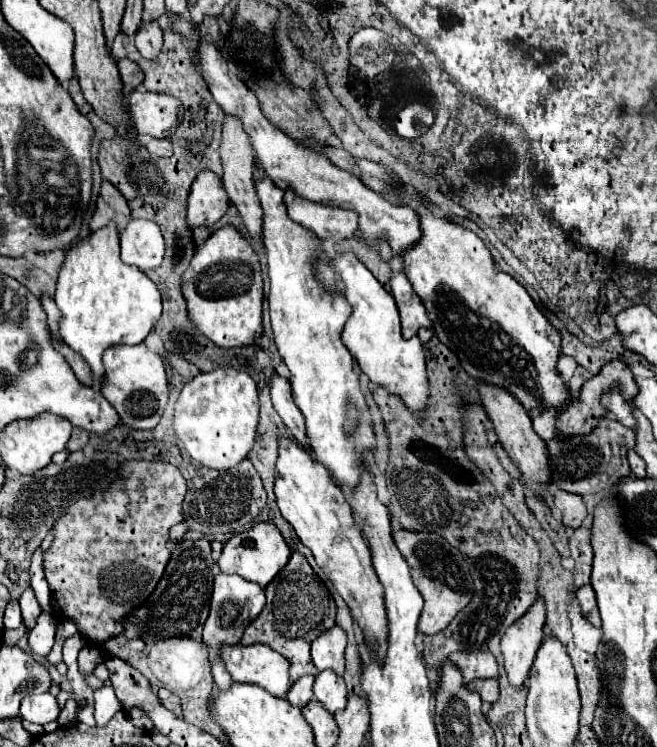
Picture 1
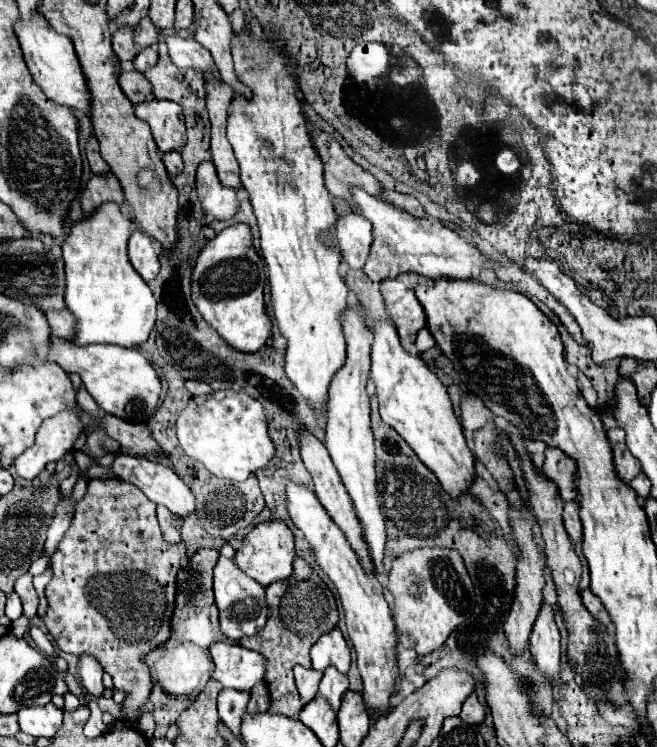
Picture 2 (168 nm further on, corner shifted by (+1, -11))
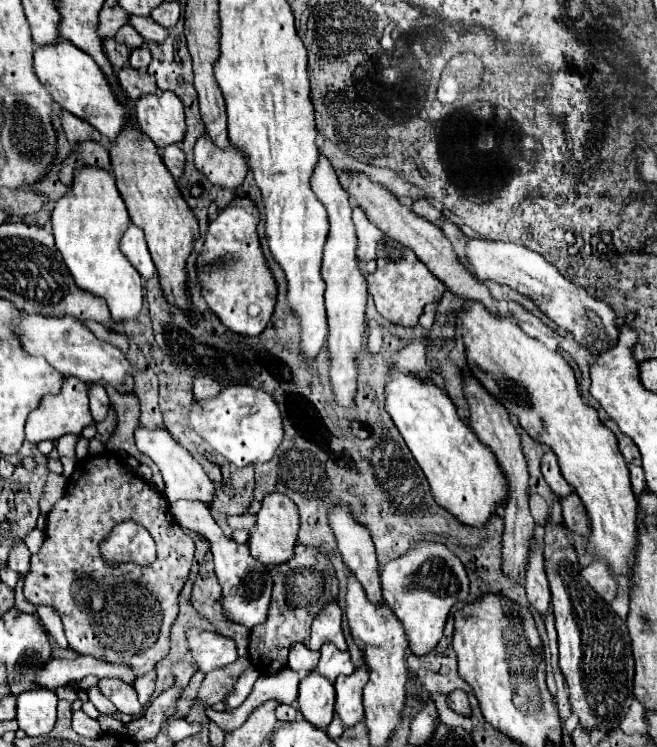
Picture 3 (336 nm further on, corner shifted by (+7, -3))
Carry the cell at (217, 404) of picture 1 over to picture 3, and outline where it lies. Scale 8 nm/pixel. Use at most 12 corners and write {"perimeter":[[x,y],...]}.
{"perimeter":[[228,386],[196,402],[194,432],[238,468],[284,436],[274,396]]}

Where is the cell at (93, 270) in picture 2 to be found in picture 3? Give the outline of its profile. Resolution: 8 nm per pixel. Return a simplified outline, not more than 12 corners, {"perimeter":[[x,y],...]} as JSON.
{"perimeter":[[76,168],[52,234],[76,284],[116,322],[142,308],[118,248],[130,216],[114,176]]}

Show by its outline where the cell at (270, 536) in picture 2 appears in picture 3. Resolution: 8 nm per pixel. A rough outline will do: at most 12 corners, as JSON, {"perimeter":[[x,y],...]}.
{"perimeter":[[266,494],[248,548],[266,566],[294,556],[300,516]]}

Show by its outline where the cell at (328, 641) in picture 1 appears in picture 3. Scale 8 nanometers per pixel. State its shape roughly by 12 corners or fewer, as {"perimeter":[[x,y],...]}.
{"perimeter":[[330,602],[312,622],[308,648],[324,642],[346,650],[342,610]]}

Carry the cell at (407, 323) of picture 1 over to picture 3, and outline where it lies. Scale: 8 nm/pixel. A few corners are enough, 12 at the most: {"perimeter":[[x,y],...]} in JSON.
{"perimeter":[[410,248],[366,274],[376,310],[416,326],[446,286]]}

